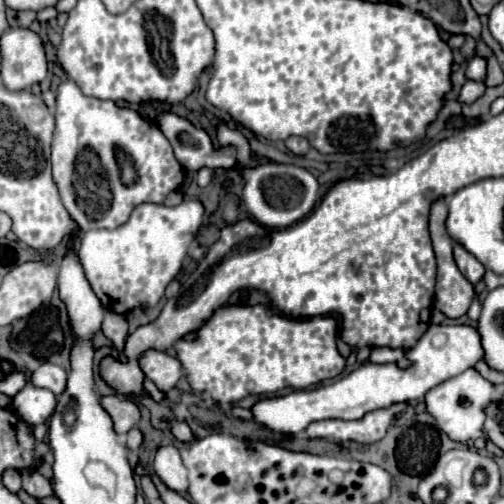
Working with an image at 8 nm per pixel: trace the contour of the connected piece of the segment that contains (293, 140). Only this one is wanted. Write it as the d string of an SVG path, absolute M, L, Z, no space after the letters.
M289 136L287 140L285 140L285 146L293 152L293 154L299 154L299 156L305 156L307 152L309 152L309 142L305 140L305 138L301 138L301 136Z

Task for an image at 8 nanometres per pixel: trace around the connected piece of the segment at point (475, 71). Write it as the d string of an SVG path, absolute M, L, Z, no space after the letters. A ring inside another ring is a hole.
M473 56L469 66L467 66L467 78L483 82L485 76L487 76L487 64L485 64L485 60L481 60L481 56Z

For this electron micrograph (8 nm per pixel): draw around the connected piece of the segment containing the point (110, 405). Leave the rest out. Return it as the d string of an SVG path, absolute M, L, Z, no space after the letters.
M105 396L105 398L101 398L101 404L109 412L109 416L113 418L117 434L127 434L141 418L141 412L139 412L137 404L127 400L127 398Z

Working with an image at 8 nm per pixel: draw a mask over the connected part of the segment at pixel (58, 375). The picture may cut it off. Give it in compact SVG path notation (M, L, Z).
M43 362L43 364L39 364L39 366L31 372L31 382L33 382L35 386L47 388L47 390L51 390L53 394L59 396L59 394L65 390L67 372L65 372L59 364Z

